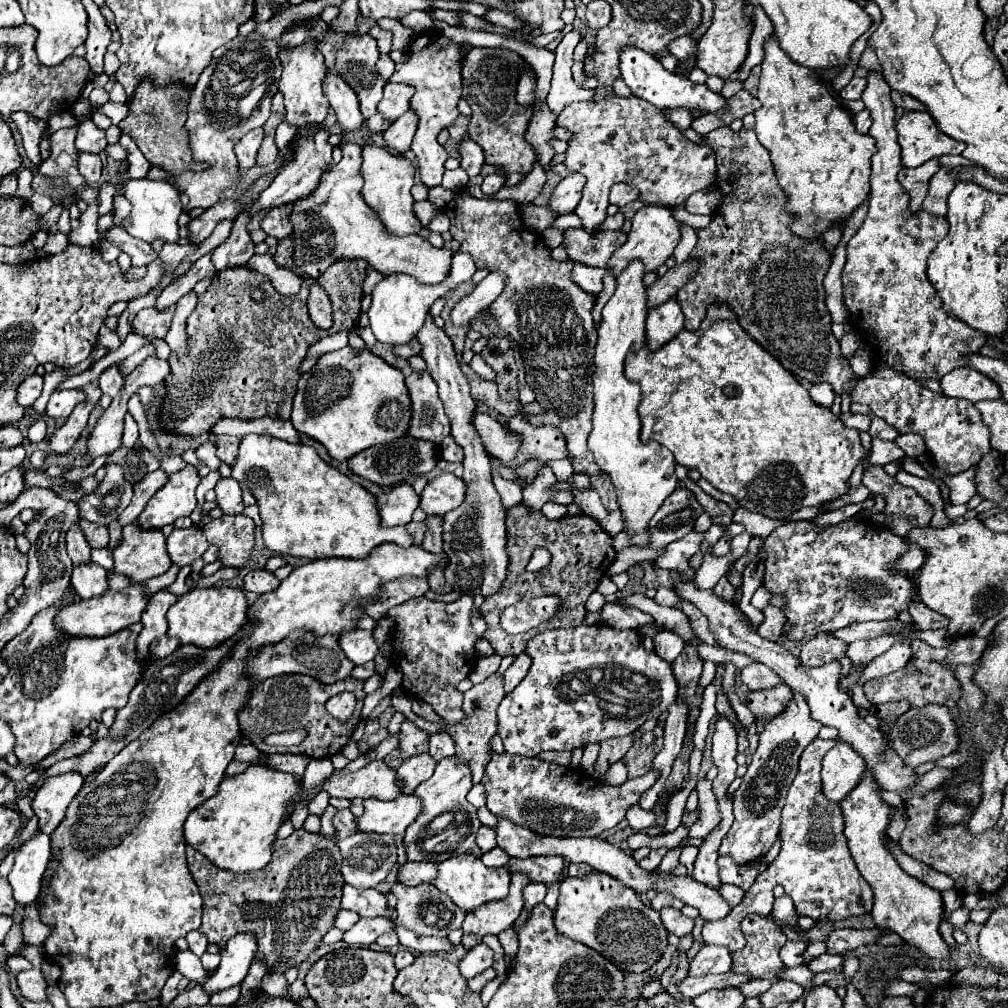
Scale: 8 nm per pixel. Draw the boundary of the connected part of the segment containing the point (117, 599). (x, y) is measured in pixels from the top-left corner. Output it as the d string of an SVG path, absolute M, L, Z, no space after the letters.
M132 584L126 590L114 592L108 590L108 594L104 594L104 598L92 598L92 600L80 600L78 604L66 606L58 612L58 616L54 618L54 624L60 628L62 634L72 636L72 638L104 638L110 634L116 634L128 626L132 626L134 622L140 622L140 614L146 608L148 598L144 596L142 584Z

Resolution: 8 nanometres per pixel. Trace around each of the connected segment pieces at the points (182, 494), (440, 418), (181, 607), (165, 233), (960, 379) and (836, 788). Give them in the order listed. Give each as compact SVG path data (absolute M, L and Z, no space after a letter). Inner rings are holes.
M192 464L170 474L168 482L150 498L144 512L138 516L142 528L162 528L176 518L190 516L196 508L196 486L200 484L198 470Z
M424 370L412 372L406 378L406 386L412 400L412 422L408 428L408 436L442 444L442 440L450 434L450 426L438 396L436 382Z
M218 586L218 588L206 588L198 590L192 588L190 592L178 596L178 600L168 610L168 636L174 636L180 640L180 644L194 644L198 648L212 648L222 644L224 640L232 638L240 626L246 622L246 608L248 602L242 594L242 590Z
M148 178L132 180L124 186L124 196L132 202L130 226L128 234L140 238L148 244L162 240L162 242L178 242L178 218L182 214L182 202L178 190L168 182L154 182Z
M966 366L956 368L948 372L944 378L940 378L940 388L942 388L942 394L950 398L964 398L970 402L996 400L1002 396L1000 388L990 378Z
M840 742L822 758L822 794L840 804L864 778L866 762L848 746Z

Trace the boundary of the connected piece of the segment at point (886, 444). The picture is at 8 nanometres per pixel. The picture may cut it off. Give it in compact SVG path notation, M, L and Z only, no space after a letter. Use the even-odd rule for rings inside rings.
M872 438L870 464L885 465L897 459L902 459L904 452L894 443L894 441L886 441L879 438Z

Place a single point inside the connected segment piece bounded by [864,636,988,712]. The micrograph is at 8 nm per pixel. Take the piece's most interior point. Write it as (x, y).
(928, 678)

